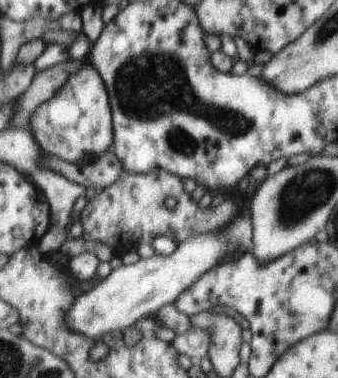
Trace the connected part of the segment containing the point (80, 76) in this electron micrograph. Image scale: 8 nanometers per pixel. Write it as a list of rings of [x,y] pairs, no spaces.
[[[84,58],[83,67],[71,74],[50,100],[35,111],[31,119],[33,137],[44,152],[71,163],[88,163],[112,147],[115,121],[108,93],[96,67]]]

